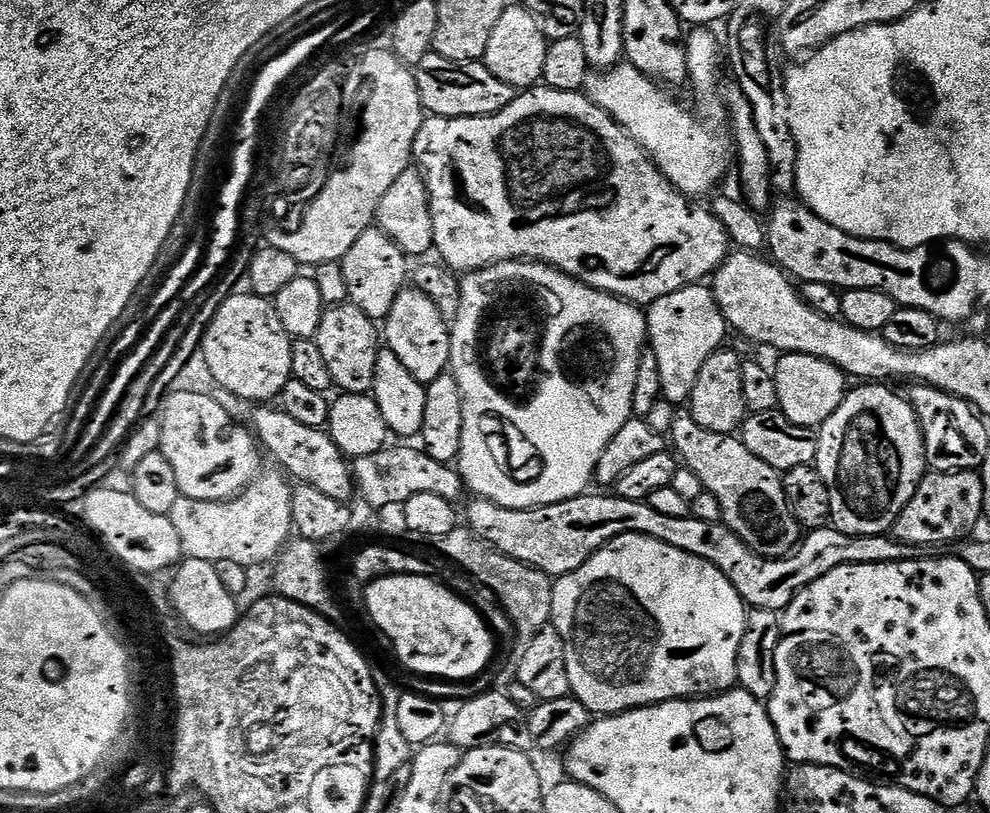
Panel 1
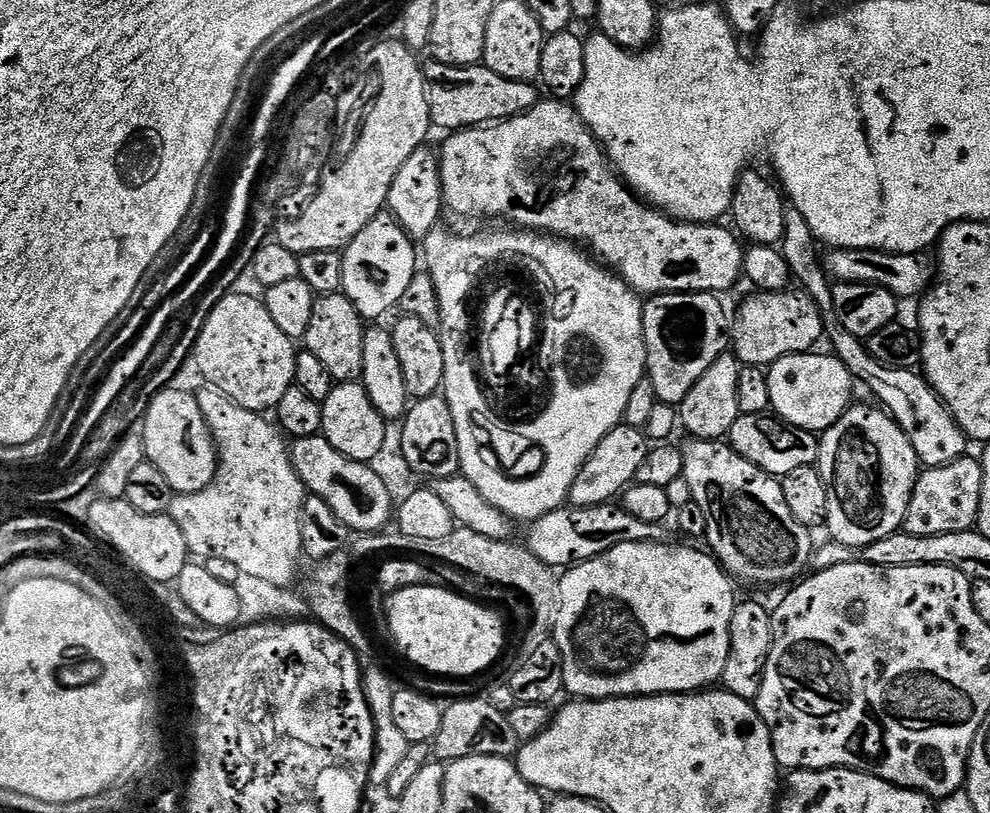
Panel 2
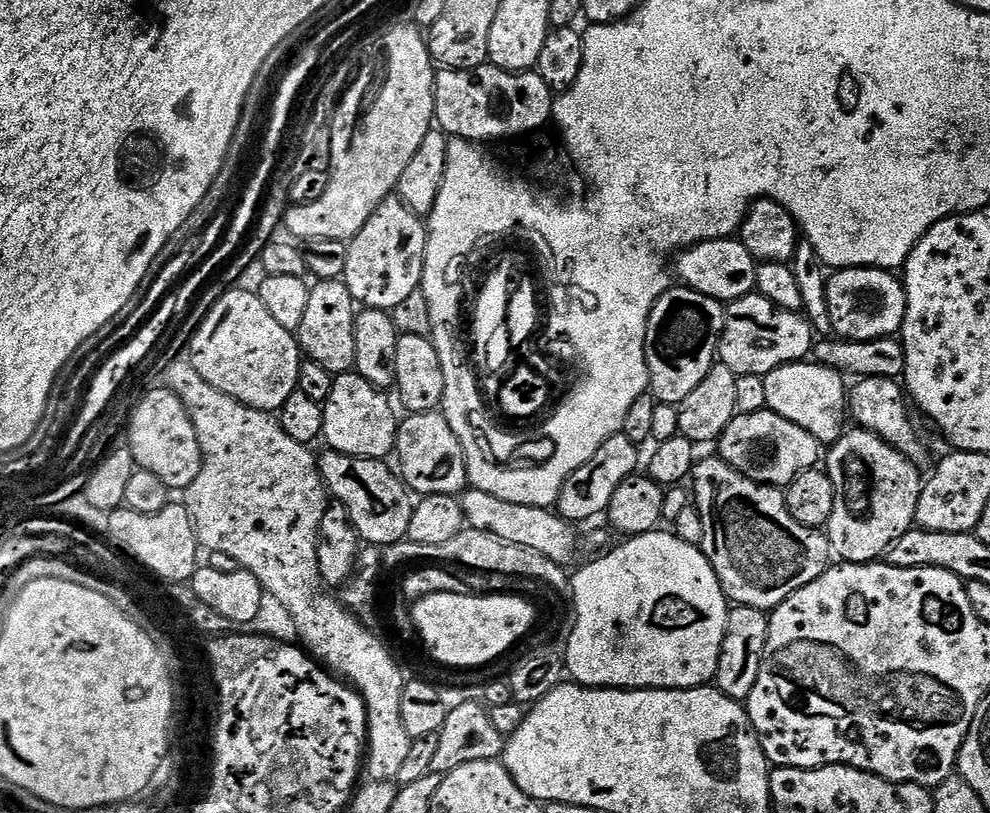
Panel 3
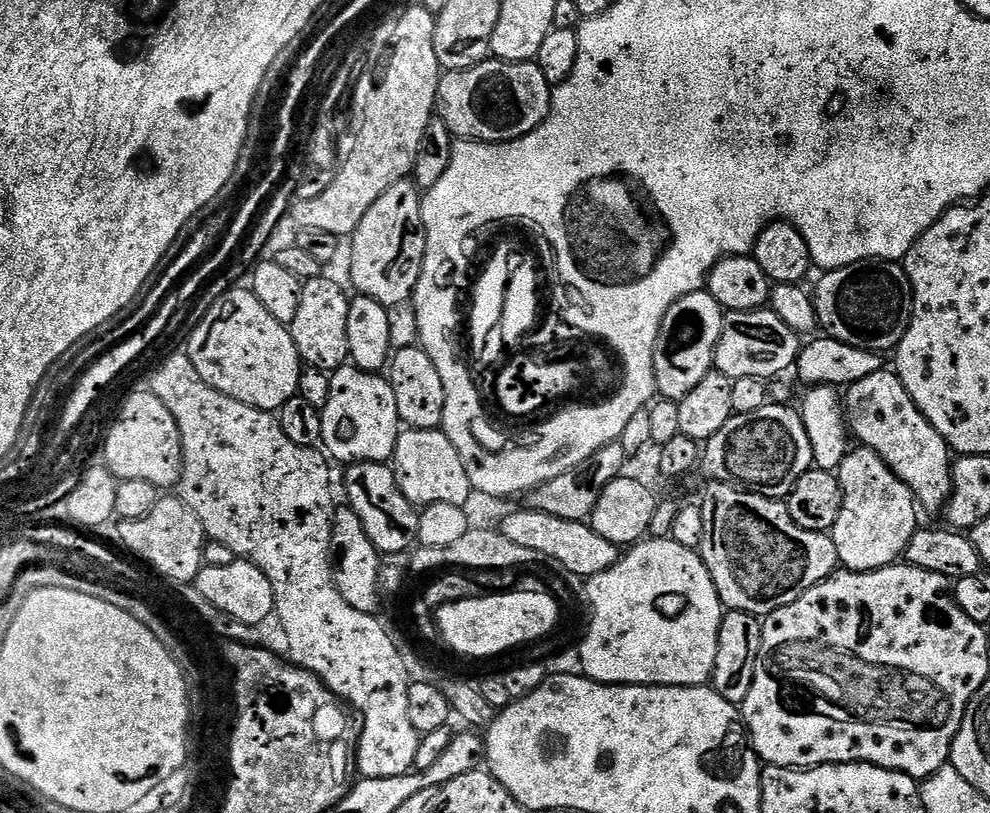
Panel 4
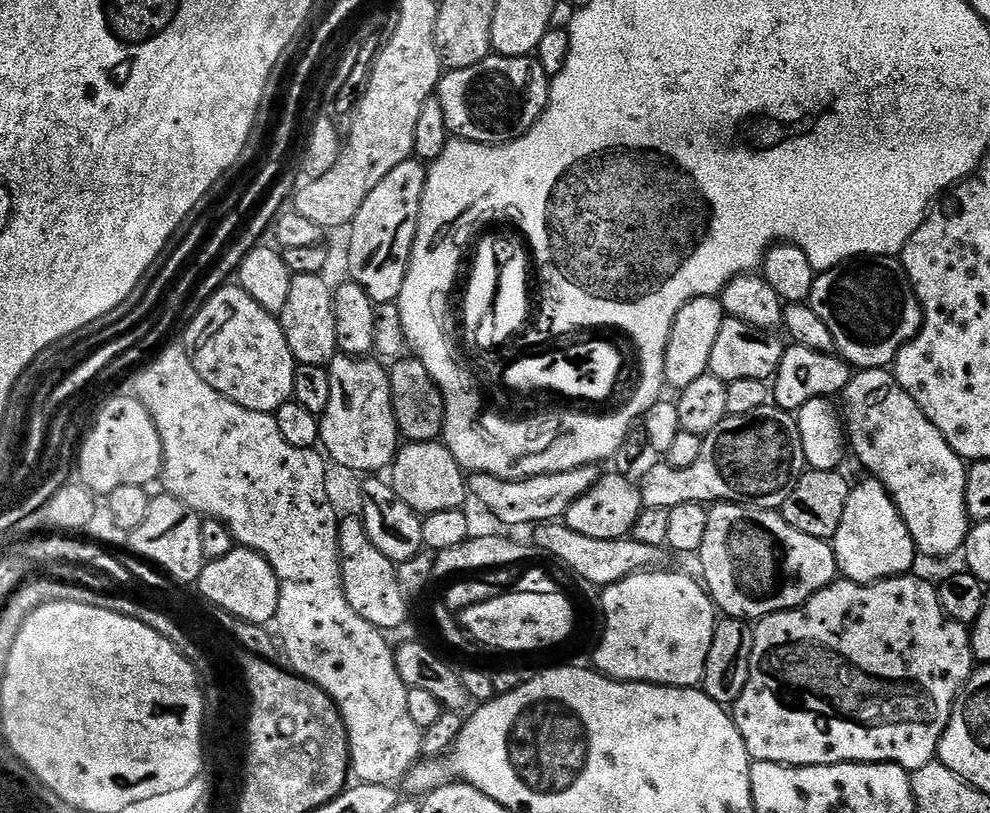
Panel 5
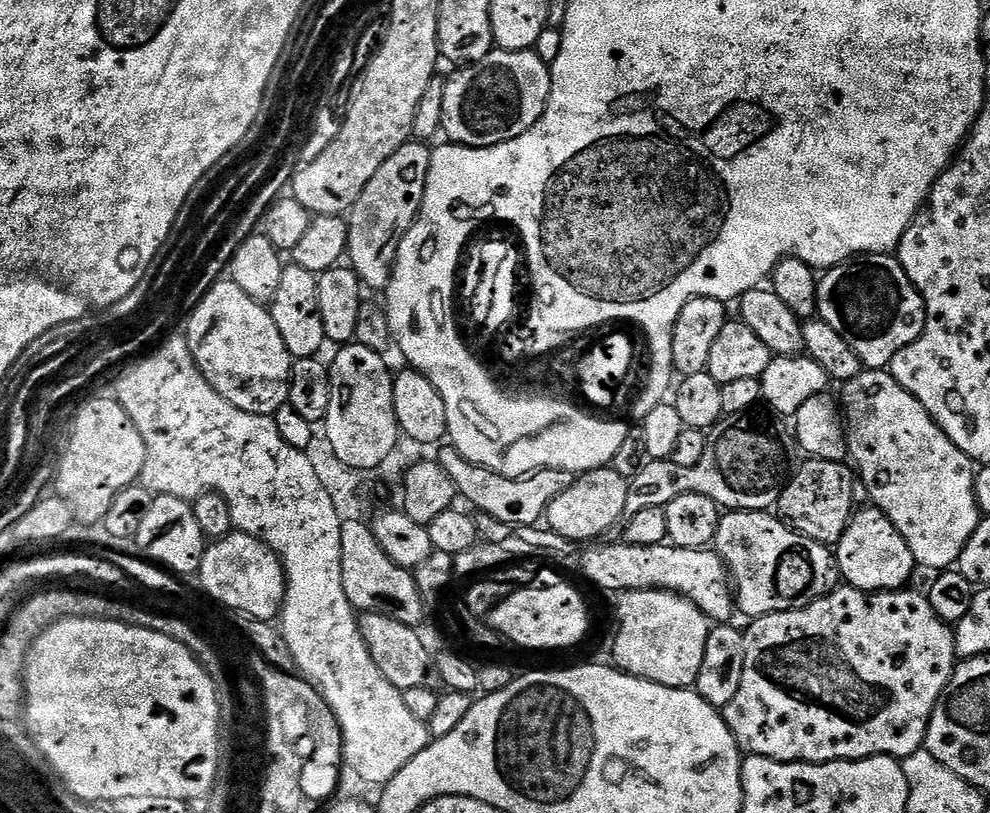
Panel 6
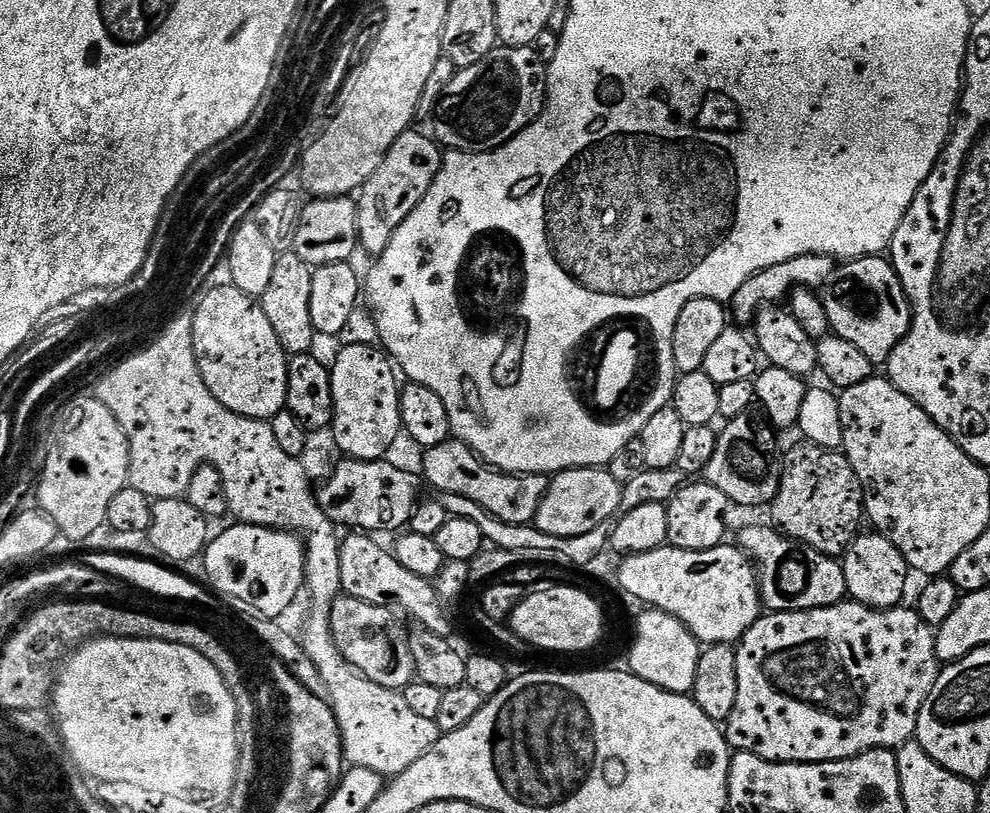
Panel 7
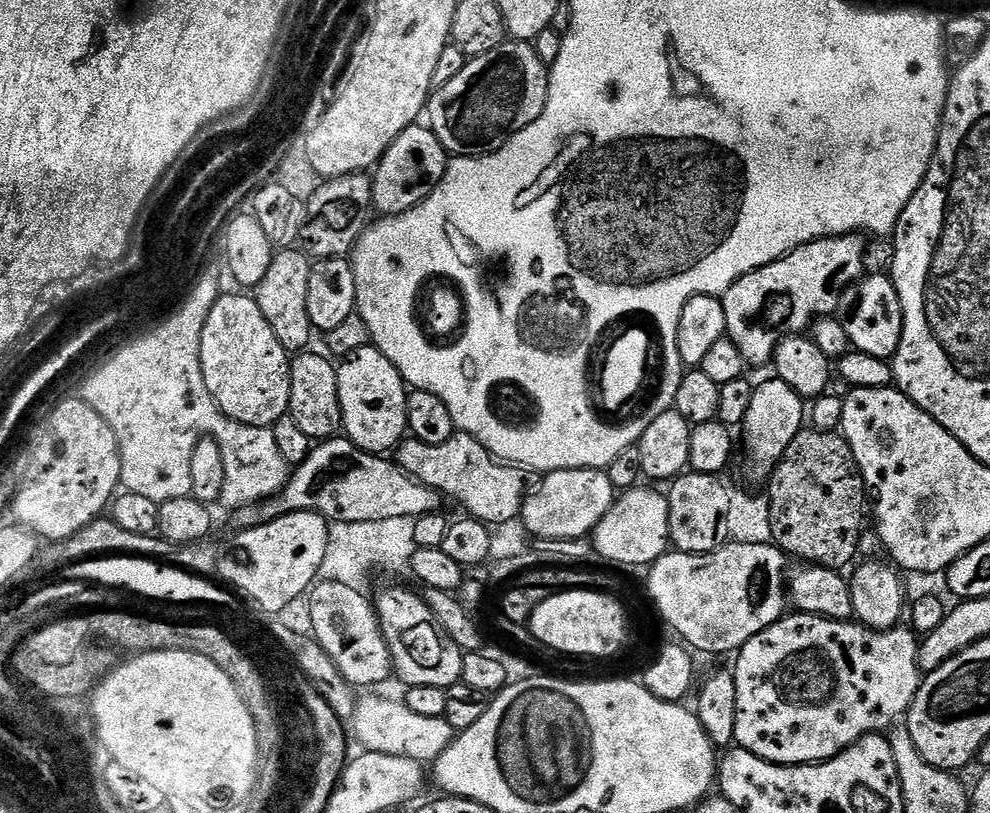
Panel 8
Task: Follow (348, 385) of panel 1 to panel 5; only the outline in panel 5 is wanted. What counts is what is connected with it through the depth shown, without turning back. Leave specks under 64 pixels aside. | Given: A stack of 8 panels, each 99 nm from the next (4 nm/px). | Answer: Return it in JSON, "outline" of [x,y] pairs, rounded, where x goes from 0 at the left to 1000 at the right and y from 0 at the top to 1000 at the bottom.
{"outline":[[[305,337],[296,339],[293,347],[293,362],[289,365],[289,376],[281,385],[293,435],[297,435],[300,448],[330,450],[341,435],[339,412],[337,411],[336,351],[327,346],[326,338]]]}

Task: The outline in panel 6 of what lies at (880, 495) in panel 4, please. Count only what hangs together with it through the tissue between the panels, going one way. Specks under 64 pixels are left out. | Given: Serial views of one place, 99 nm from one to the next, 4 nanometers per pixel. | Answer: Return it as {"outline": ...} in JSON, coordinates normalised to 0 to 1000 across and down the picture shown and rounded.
{"outline":[[[874,622],[870,630],[868,626],[862,633],[857,651],[842,670],[842,683],[852,717],[872,728],[904,728],[912,724],[926,696],[923,681],[919,681],[919,672],[915,672],[915,662],[903,652],[895,632],[880,622]]]}

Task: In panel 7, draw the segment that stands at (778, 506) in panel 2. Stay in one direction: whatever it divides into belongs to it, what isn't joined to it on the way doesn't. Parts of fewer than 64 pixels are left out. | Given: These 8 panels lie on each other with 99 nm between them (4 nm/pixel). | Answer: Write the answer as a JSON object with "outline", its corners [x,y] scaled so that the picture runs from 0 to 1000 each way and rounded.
{"outline":[[[760,645],[757,649],[752,649],[747,654],[747,664],[745,664],[746,673],[759,685],[761,690],[766,695],[767,705],[767,720],[768,726],[771,729],[771,747],[776,753],[813,753],[814,750],[822,750],[823,748],[833,748],[834,745],[842,745],[843,743],[849,742],[857,733],[857,722],[855,721],[855,706],[853,705],[852,692],[847,688],[830,681],[826,677],[822,677],[818,672],[813,669],[807,669],[805,664],[799,664],[796,659],[792,658],[791,654],[785,652],[783,648],[775,647],[771,649],[768,645]]]}

